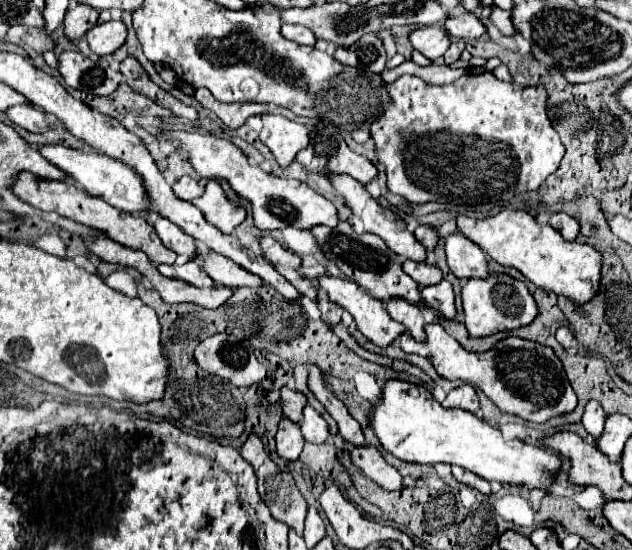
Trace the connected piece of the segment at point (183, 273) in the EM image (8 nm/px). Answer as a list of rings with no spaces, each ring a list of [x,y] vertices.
[[[187,261],[183,265],[159,265],[157,269],[165,277],[181,279],[181,281],[187,281],[187,283],[191,283],[195,287],[209,287],[209,285],[213,285],[213,279],[205,273],[205,269],[197,261]]]

